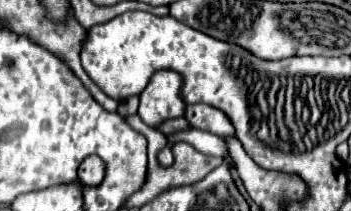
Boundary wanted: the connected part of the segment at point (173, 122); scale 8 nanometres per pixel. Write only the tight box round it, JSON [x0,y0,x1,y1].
[157,118,189,136]

